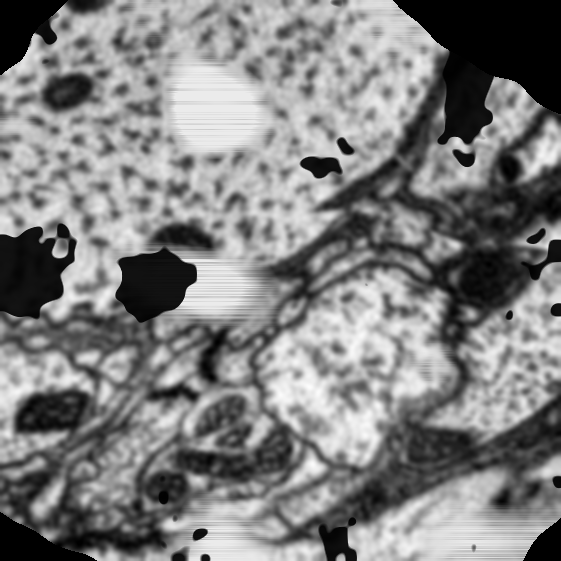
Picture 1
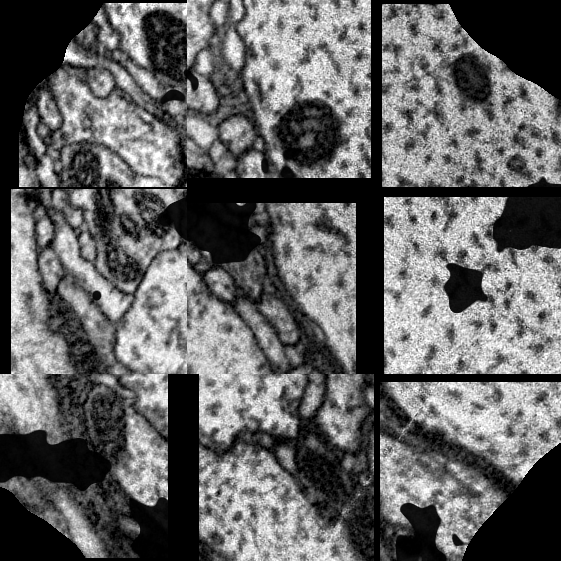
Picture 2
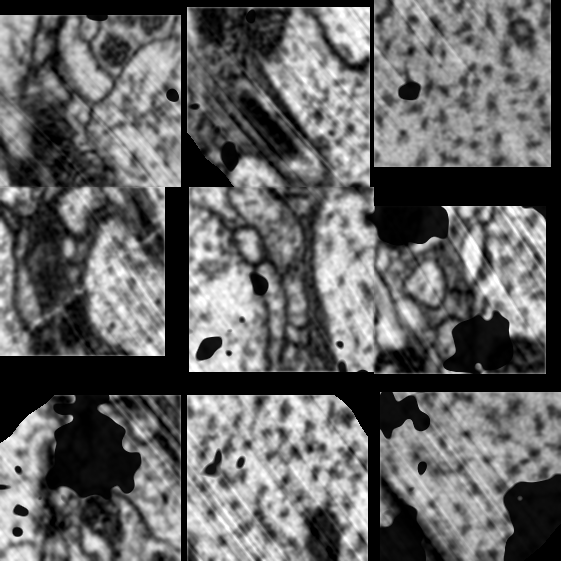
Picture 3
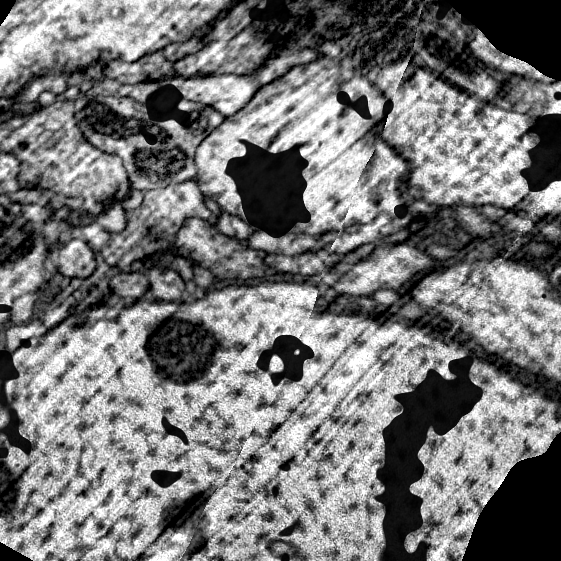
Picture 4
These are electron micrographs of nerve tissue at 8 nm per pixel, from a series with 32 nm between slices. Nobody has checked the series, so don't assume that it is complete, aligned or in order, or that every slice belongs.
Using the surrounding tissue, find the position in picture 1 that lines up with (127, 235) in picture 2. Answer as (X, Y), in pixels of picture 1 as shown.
(241, 443)

